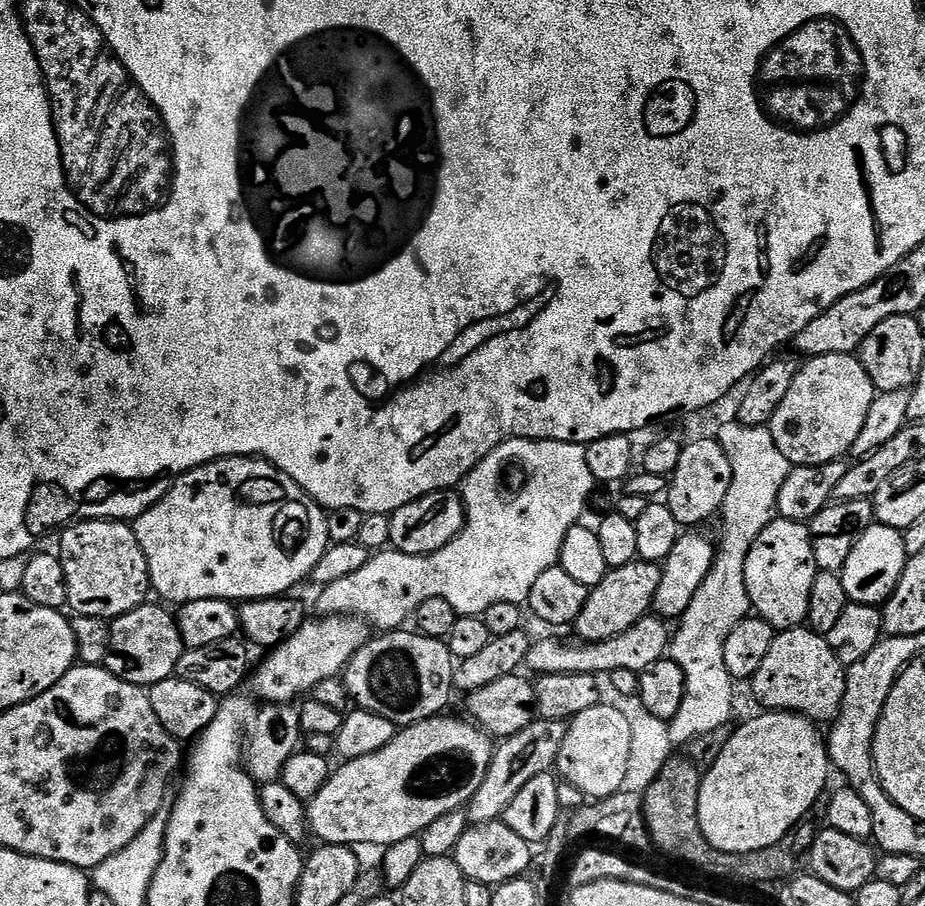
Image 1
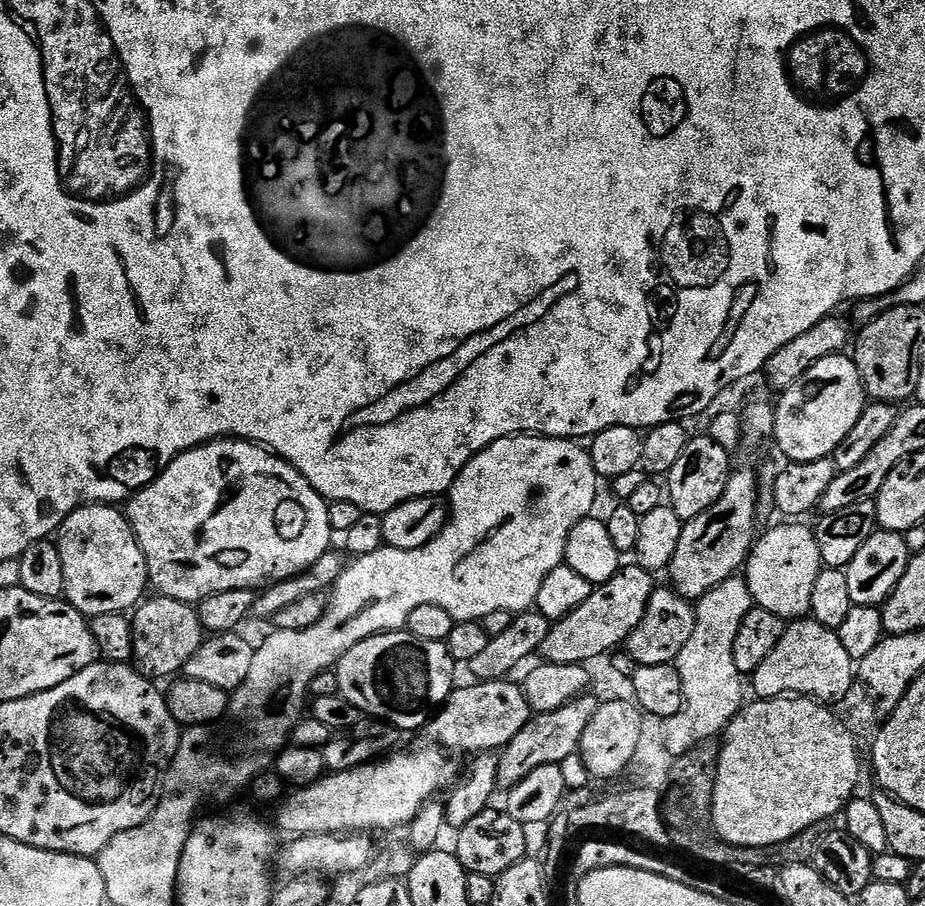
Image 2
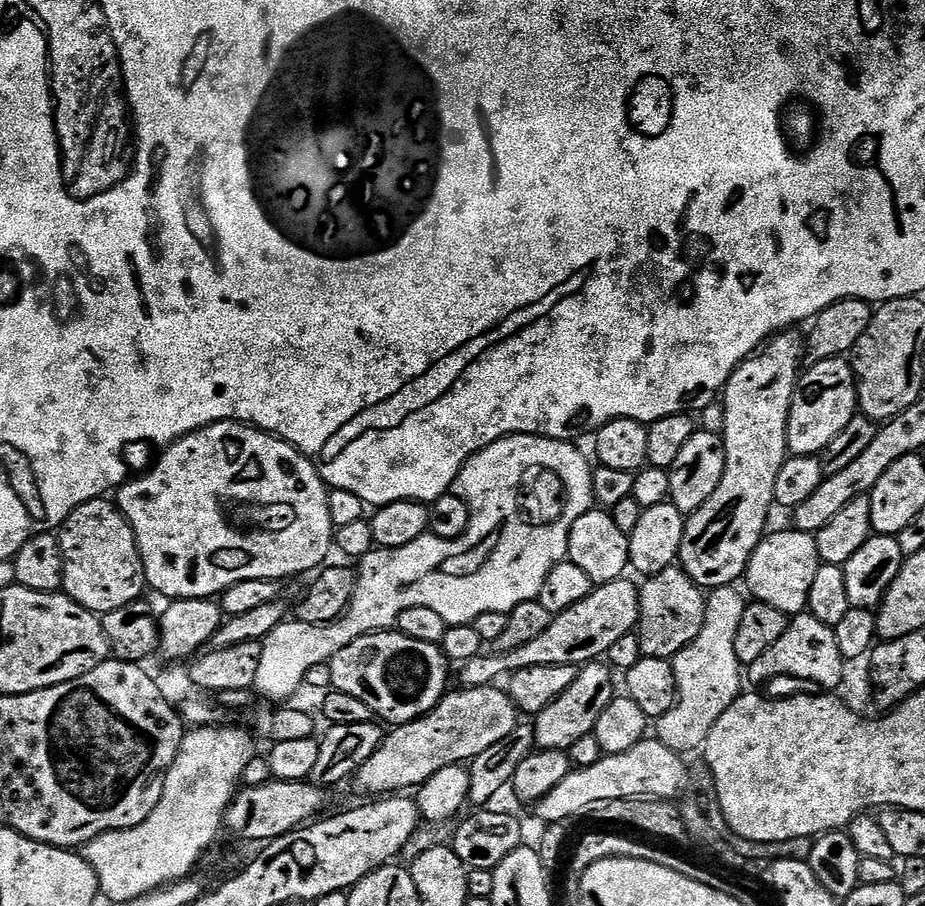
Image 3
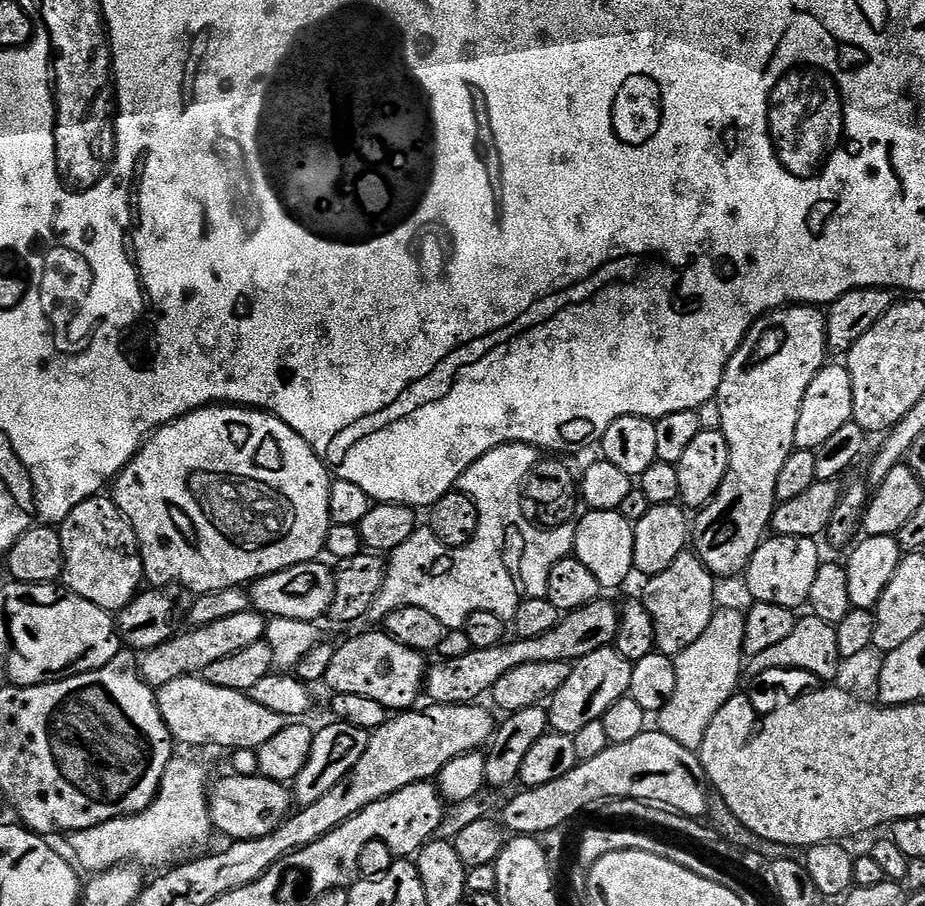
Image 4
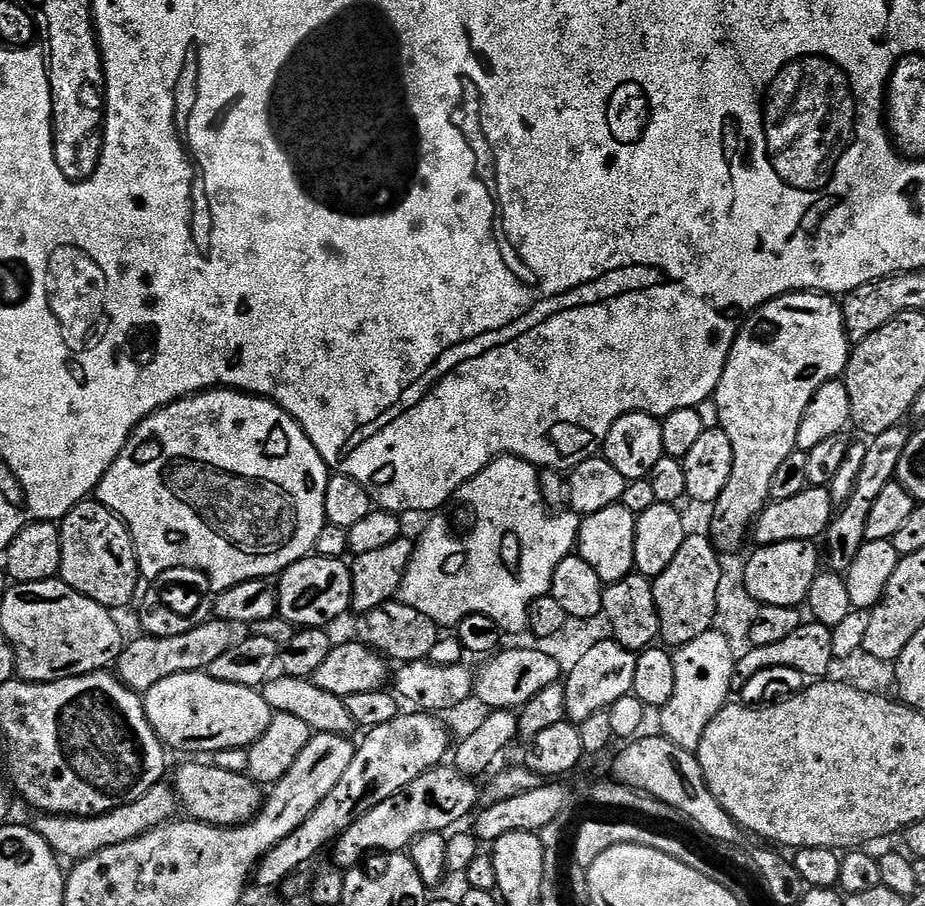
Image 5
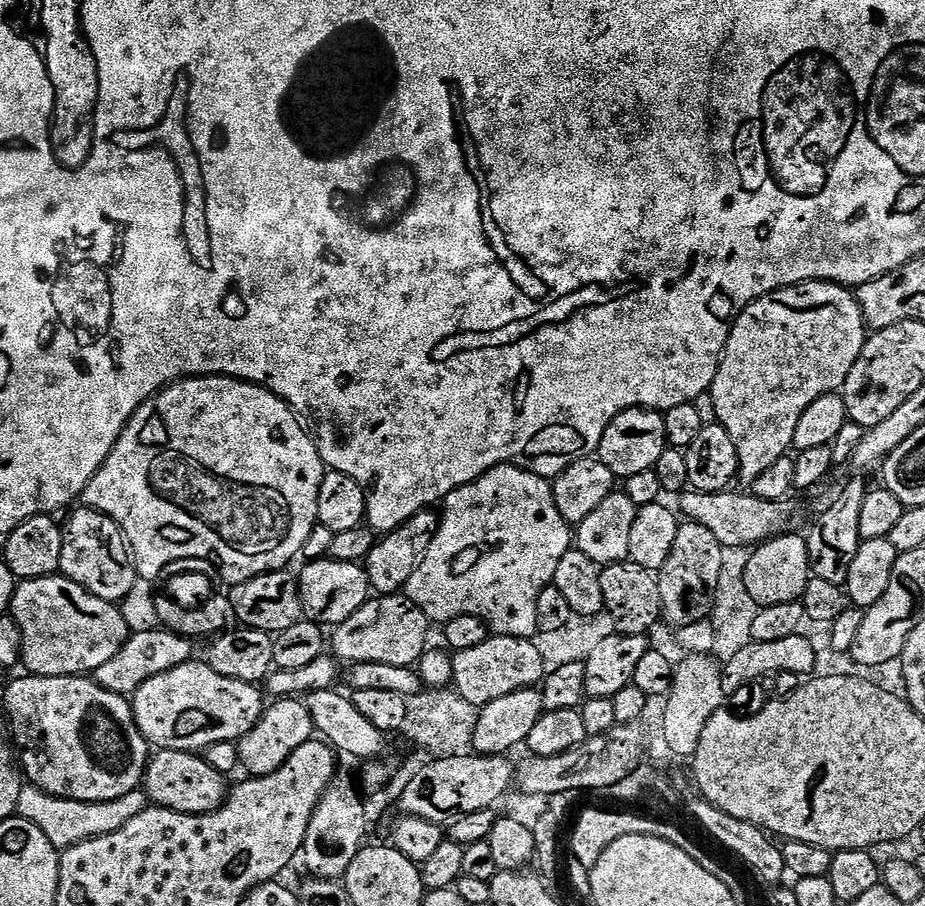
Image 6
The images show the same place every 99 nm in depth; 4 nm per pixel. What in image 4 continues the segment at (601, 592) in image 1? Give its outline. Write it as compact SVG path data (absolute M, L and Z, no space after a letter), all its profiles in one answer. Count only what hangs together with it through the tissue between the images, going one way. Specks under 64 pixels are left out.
M607 598L595 600L578 610L563 613L554 630L546 630L538 638L512 638L489 648L473 648L462 654L462 658L437 659L437 664L427 669L423 691L432 704L476 704L479 696L487 697L498 678L514 670L514 666L524 666L526 662L575 662L598 648L609 647L618 630L619 618L620 608L616 604L612 605Z

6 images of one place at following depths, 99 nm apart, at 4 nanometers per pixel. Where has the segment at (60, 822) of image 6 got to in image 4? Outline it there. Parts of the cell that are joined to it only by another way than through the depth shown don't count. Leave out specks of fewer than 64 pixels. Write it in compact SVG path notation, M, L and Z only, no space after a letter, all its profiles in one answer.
M180 754L173 755L162 774L160 792L154 802L150 802L148 809L133 816L120 816L116 820L102 822L90 830L71 833L67 837L67 851L71 859L85 873L88 871L88 874L131 864L144 870L163 869L171 865L172 856L194 847L195 844L204 844L214 836L208 809L210 784L207 780L208 772L198 761L187 760Z

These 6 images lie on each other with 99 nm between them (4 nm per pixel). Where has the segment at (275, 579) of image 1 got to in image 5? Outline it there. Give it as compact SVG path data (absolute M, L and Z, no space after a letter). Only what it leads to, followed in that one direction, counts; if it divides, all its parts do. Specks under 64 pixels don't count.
M210 388L207 392L197 392L194 396L186 396L175 400L157 412L151 412L141 424L132 431L131 438L118 454L118 458L106 470L95 490L95 499L106 505L111 512L119 516L132 535L132 544L136 547L136 561L140 567L141 577L152 580L159 578L163 572L172 572L175 568L197 568L208 575L210 583L216 590L233 588L247 580L263 580L279 577L294 562L303 560L315 549L318 536L326 523L324 507L326 506L326 486L330 469L318 454L310 438L302 430L302 426L286 410L282 410L272 400L262 396L253 396L250 392L237 392L234 388Z

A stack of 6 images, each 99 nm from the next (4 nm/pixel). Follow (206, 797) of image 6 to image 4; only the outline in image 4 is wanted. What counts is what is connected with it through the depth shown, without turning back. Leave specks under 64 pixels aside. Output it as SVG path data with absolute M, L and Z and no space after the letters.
M227 774L211 785L208 809L212 827L217 833L228 836L229 841L266 838L276 827L287 820L294 808L294 796L285 785L262 775L237 776Z

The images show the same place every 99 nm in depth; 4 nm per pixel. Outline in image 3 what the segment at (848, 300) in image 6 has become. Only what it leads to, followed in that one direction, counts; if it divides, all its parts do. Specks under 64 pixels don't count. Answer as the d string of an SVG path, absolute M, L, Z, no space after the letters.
M785 330L779 334L773 335L755 354L743 360L742 363L734 370L734 374L729 378L728 385L724 387L722 393L722 403L724 406L724 431L722 439L724 442L724 453L726 453L726 470L722 474L722 482L718 482L718 490L714 490L714 494L710 494L710 502L706 502L706 506L702 506L696 512L691 513L685 519L684 531L686 535L682 538L682 546L680 547L679 567L684 569L689 578L705 590L713 588L727 588L737 583L736 579L743 577L748 571L748 563L754 554L754 550L760 545L761 540L766 535L766 529L769 527L768 515L774 509L774 482L778 479L778 470L782 470L785 460L788 459L790 453L788 451L788 411L792 405L792 399L796 393L796 381L802 375L802 367L800 368L800 359L803 361L806 356L806 340L803 335L800 336L796 330Z

